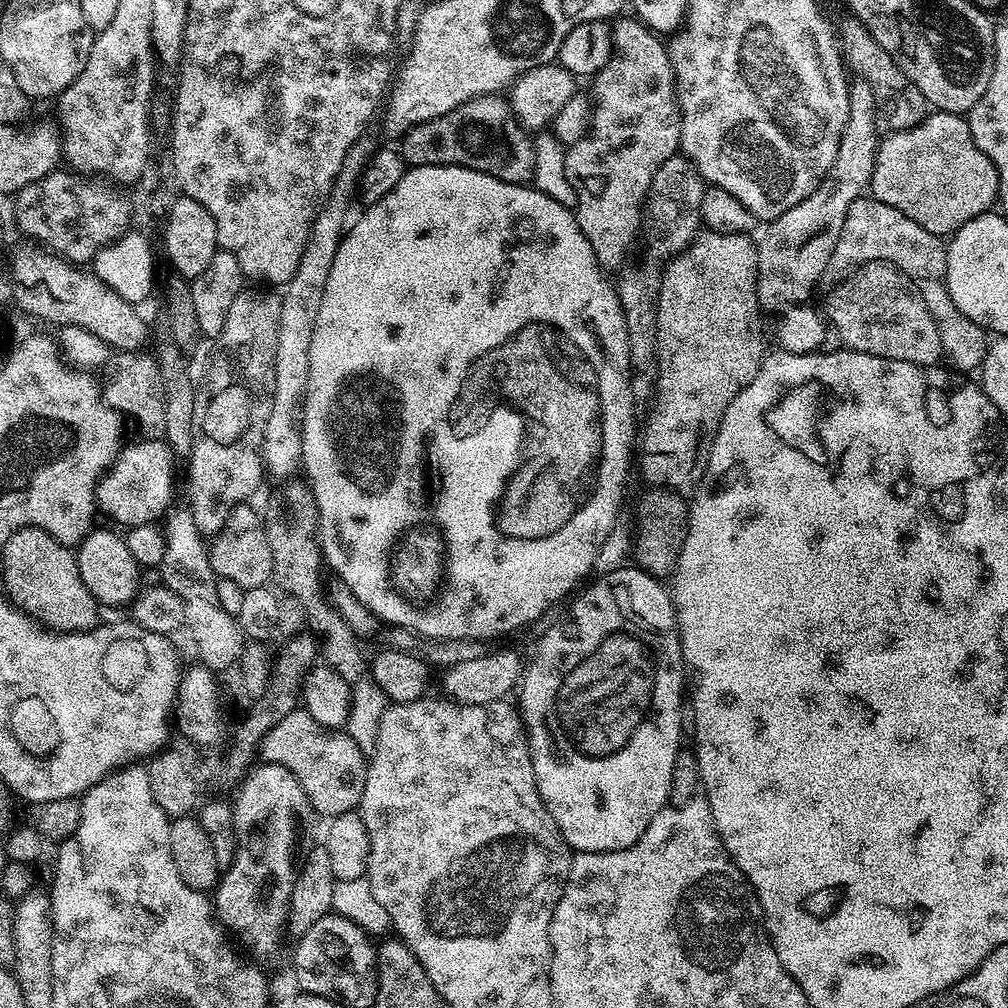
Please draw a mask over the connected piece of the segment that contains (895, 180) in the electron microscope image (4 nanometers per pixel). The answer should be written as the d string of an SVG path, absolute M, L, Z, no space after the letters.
M932 110L915 127L879 141L870 192L886 206L902 210L906 218L914 218L930 234L948 238L997 203L1000 171L978 150L963 115Z

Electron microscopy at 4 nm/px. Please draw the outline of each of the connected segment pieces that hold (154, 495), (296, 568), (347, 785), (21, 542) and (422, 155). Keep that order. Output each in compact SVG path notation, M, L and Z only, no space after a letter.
M140 438L137 444L121 449L117 460L101 477L96 488L99 509L109 512L125 529L143 524L156 524L159 516L173 507L172 495L176 492L176 456L172 448L160 438Z
M295 478L285 479L285 484L280 484L268 496L268 505L262 508L262 519L264 521L264 533L270 546L272 555L271 575L276 576L276 580L293 596L296 600L304 603L304 608L308 611L308 620L311 631L318 637L318 648L322 653L322 660L329 668L333 668L337 674L349 682L357 682L369 671L370 664L366 659L364 661L364 652L360 649L362 644L361 637L357 636L356 629L344 621L335 607L324 601L324 588L320 585L320 567L323 569L326 564L325 557L320 557L320 524L322 528L322 517L320 507L316 501L316 496L312 493L311 483L303 479L294 480Z
M297 706L278 726L269 730L259 746L258 756L265 764L284 764L295 773L315 815L317 812L333 818L359 809L368 773L365 749L360 748L347 731L327 728L310 718L302 706Z
M23 528L2 545L4 552L4 588L7 596L21 612L31 616L37 625L58 632L87 632L97 627L101 605L86 590L78 570L75 551L58 542L41 528Z
M503 95L475 96L473 100L462 102L454 110L442 114L433 120L422 122L405 132L399 141L398 150L409 165L415 166L458 166L490 174L502 182L511 184L533 183L532 175L536 169L536 146L529 129L521 124L520 119L512 112L511 103Z

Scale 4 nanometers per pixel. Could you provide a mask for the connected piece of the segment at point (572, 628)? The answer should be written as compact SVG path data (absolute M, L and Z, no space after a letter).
M625 566L604 575L597 575L596 581L577 598L572 609L550 626L544 635L535 641L536 653L532 661L527 661L523 677L518 685L520 704L518 711L524 721L524 731L528 734L528 748L532 751L534 778L538 794L546 810L554 818L560 835L568 843L569 849L576 852L613 852L634 846L638 838L650 826L650 818L658 814L669 803L671 775L677 754L682 749L680 743L680 703L685 703L684 676L686 665L684 651L680 648L680 629L676 626L676 605L667 587L664 588L657 577L644 572L639 566Z

